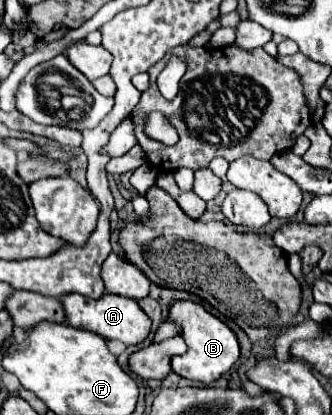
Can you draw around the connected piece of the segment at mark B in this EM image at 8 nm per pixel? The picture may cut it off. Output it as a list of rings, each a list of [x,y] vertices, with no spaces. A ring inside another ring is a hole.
[[[176,300],[168,310],[168,320],[174,320],[180,326],[180,336],[188,346],[186,354],[172,358],[172,370],[176,374],[198,382],[214,382],[238,362],[240,344],[236,334],[228,324],[204,310],[204,306],[192,300]]]

